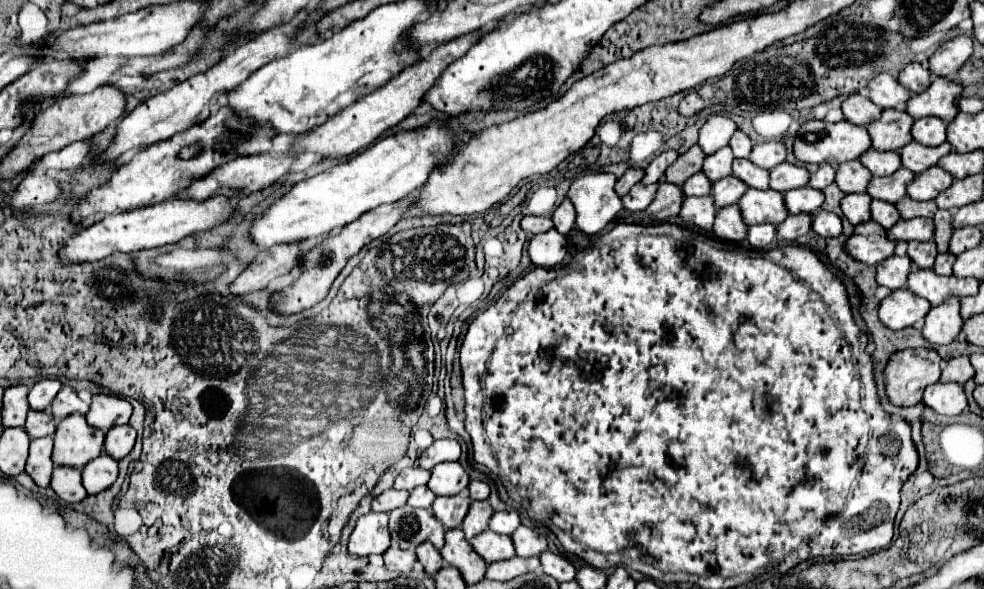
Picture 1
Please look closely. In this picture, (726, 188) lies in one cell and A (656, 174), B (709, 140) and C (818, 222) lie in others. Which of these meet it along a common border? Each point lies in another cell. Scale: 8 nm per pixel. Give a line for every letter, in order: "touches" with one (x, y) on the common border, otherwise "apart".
A: apart
B: apart
C: apart

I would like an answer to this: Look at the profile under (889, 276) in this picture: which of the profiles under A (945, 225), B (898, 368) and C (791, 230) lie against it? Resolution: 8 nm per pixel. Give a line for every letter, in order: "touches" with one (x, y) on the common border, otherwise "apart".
A: apart
B: apart
C: apart

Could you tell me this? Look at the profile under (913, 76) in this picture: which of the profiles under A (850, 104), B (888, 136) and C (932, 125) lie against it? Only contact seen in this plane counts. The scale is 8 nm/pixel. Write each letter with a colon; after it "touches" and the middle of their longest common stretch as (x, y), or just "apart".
A: apart
B: apart
C: apart

